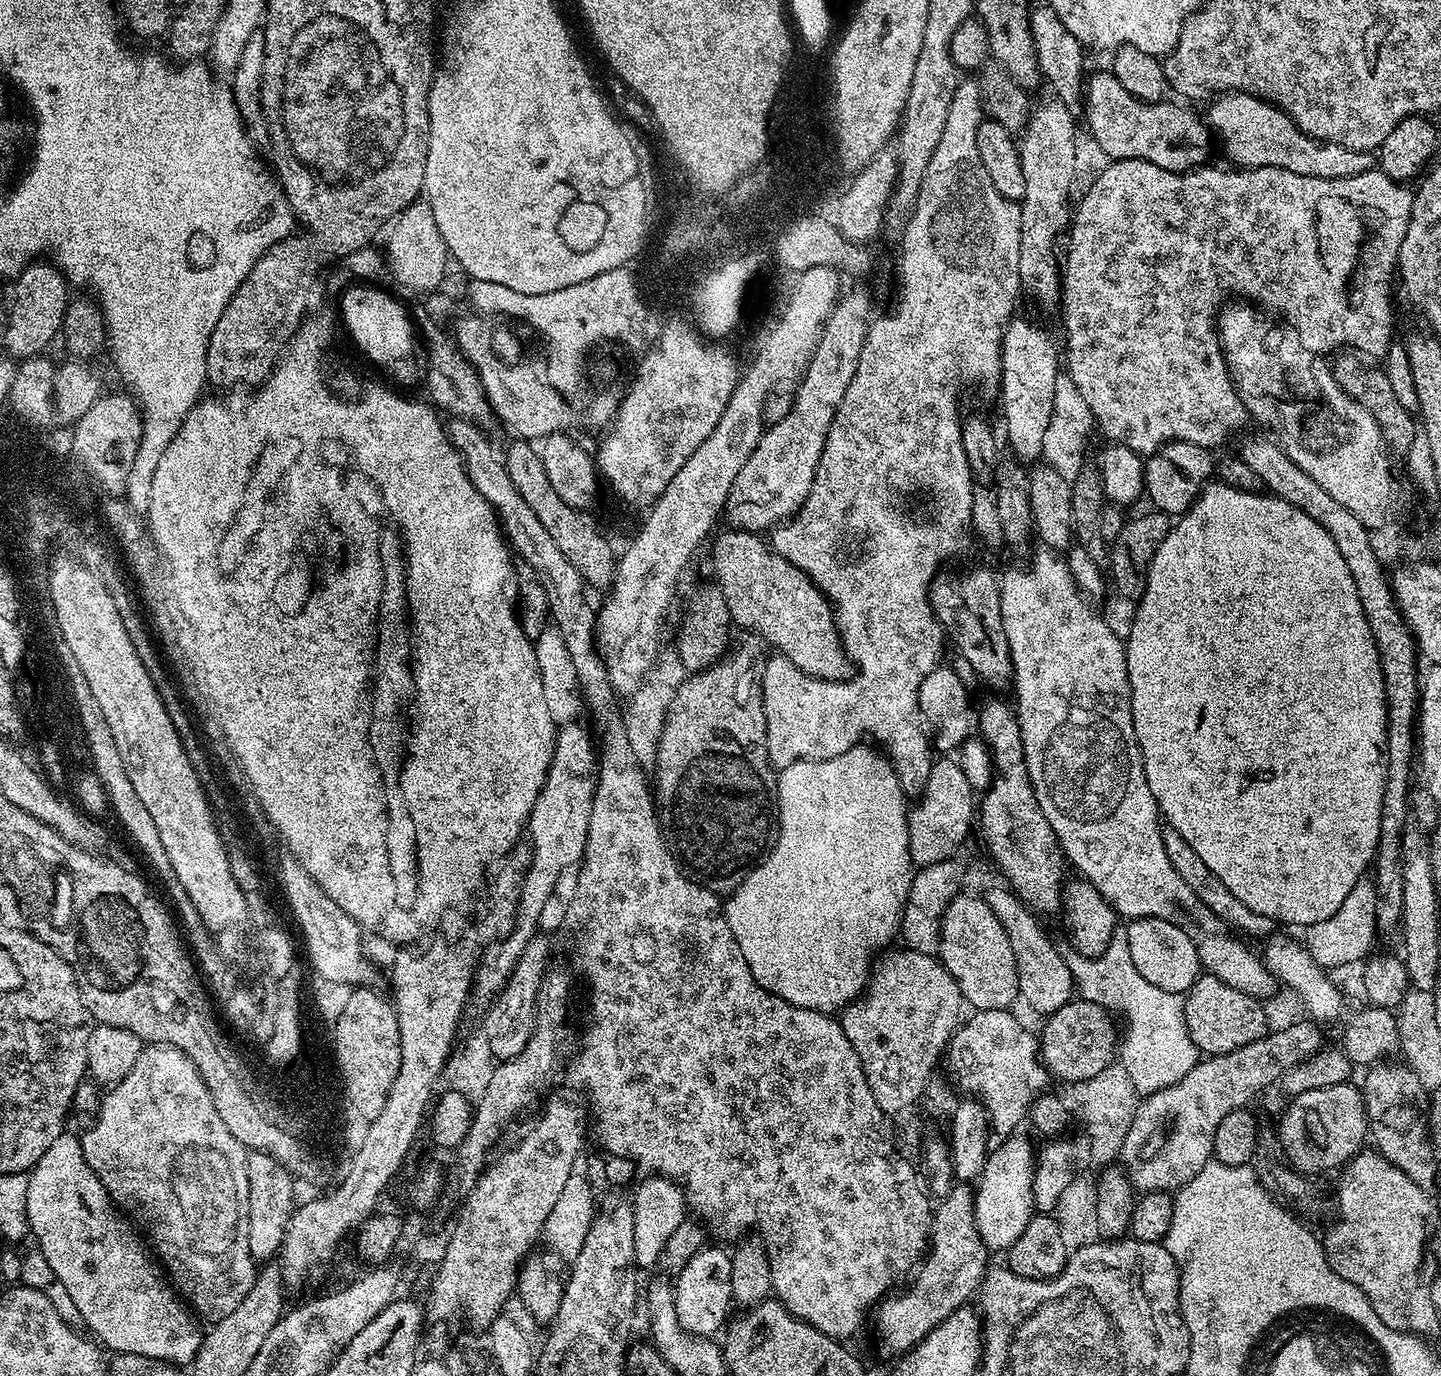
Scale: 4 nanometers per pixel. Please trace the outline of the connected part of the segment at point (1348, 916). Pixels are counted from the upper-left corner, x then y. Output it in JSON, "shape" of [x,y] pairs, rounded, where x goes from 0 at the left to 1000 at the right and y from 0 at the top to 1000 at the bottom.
{"shape":[[[944,638],[940,647],[934,650],[934,656],[931,656],[931,658],[929,658],[929,661],[923,664],[923,667],[907,672],[904,677],[904,685],[915,703],[924,705],[924,703],[933,703],[935,701],[943,701],[953,691],[952,685],[956,682],[953,640]]]}

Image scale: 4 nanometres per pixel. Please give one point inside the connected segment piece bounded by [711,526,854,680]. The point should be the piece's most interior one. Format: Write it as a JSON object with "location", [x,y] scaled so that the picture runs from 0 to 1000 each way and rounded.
{"location":[532,433]}

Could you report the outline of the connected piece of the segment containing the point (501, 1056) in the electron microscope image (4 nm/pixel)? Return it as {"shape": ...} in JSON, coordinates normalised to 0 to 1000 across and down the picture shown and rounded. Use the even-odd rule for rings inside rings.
{"shape":[[[373,679],[362,690],[362,696],[359,696],[359,702],[354,708],[350,718],[344,723],[338,735],[335,736],[335,753],[340,759],[345,771],[357,769],[358,766],[363,765],[365,757],[368,756],[368,750],[371,746],[371,730],[373,725],[374,718],[378,715],[378,710],[380,703],[380,683],[377,679]]]}

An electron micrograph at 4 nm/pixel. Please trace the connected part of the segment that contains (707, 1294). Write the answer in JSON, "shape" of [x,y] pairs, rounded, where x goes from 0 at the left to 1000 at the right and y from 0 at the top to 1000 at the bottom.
{"shape":[[[493,906],[486,907],[486,910],[482,911],[482,914],[479,914],[479,917],[476,917],[475,922],[468,928],[468,938],[469,940],[468,952],[471,952],[471,961],[473,961],[475,967],[482,971],[496,972],[503,960],[506,959],[505,950],[509,950],[509,948],[507,912],[500,907],[493,907]]]}

